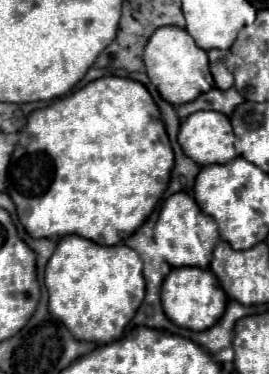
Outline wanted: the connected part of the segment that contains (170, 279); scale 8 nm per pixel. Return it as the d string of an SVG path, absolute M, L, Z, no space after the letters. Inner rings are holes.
M174 268L162 284L162 306L166 316L174 324L196 332L214 326L224 314L226 302L228 302L228 296L218 284L218 278L206 268Z

